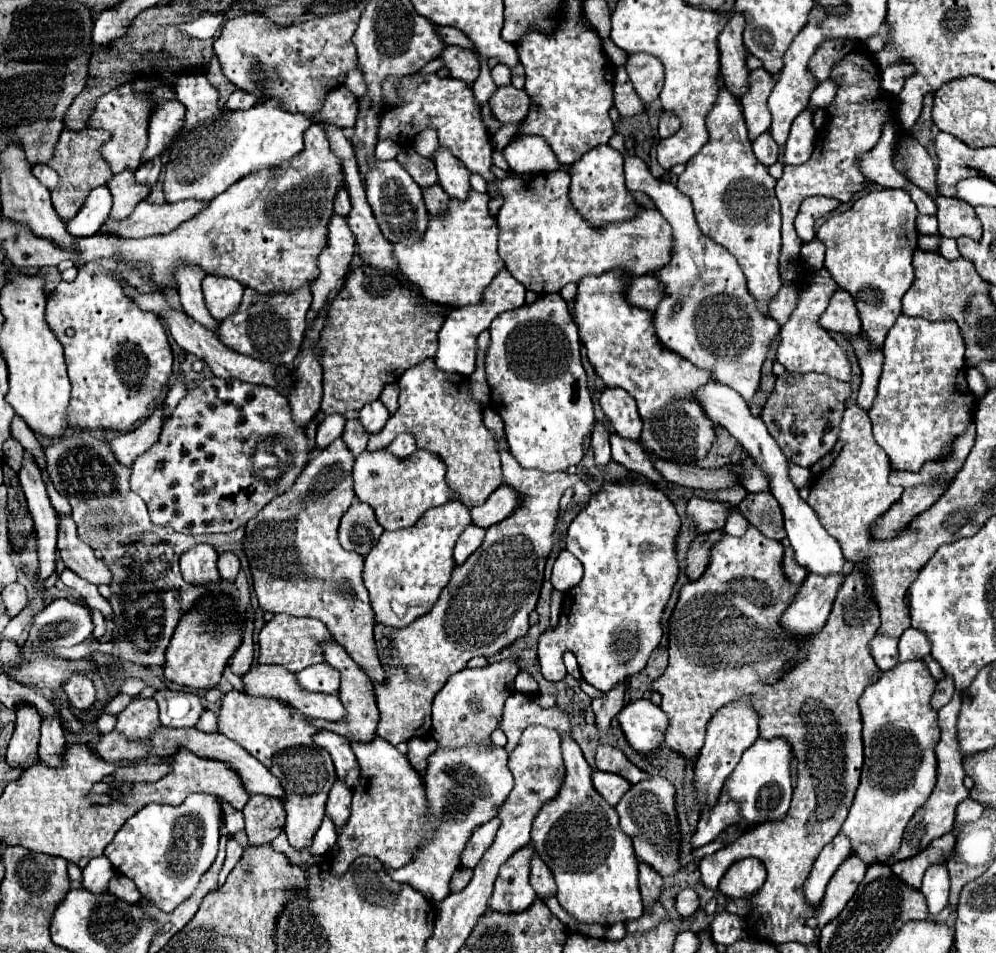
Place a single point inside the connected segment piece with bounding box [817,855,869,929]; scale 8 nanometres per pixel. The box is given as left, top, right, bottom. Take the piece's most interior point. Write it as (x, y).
(844, 883)

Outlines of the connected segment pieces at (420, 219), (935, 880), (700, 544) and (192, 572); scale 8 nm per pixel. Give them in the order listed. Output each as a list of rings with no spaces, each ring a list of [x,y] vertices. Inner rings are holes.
[[[355,147],[359,171],[365,177],[367,201],[373,209],[373,215],[381,227],[383,237],[389,243],[405,243],[411,245],[423,237],[429,225],[429,211],[423,201],[421,187],[411,179],[411,175],[403,169],[397,159],[391,161],[367,161],[367,153],[361,147]]]
[[[935,865],[931,867],[925,877],[923,877],[923,885],[921,885],[921,893],[927,899],[927,907],[931,915],[941,913],[947,907],[947,899],[949,899],[949,875],[945,865]]]
[[[719,529],[719,531],[711,531],[711,533],[701,533],[693,541],[693,545],[689,549],[689,557],[687,557],[687,575],[691,581],[699,579],[705,573],[705,569],[711,561],[711,549],[723,535],[725,535],[725,531]]]
[[[195,545],[189,553],[181,555],[181,573],[189,585],[219,583],[217,571],[217,551],[211,545]]]

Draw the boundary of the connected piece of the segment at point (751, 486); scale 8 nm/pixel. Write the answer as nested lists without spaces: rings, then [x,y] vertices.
[[[751,457],[743,459],[743,487],[749,493],[759,493],[769,489],[769,481],[765,481],[765,475],[761,473],[761,469],[757,469],[757,465],[753,465]]]

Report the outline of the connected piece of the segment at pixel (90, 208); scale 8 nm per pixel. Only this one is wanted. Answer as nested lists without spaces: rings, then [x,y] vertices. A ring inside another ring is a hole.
[[[97,187],[89,193],[85,205],[77,213],[73,221],[67,223],[67,231],[75,237],[91,237],[97,235],[105,219],[111,211],[111,193],[109,187]]]

